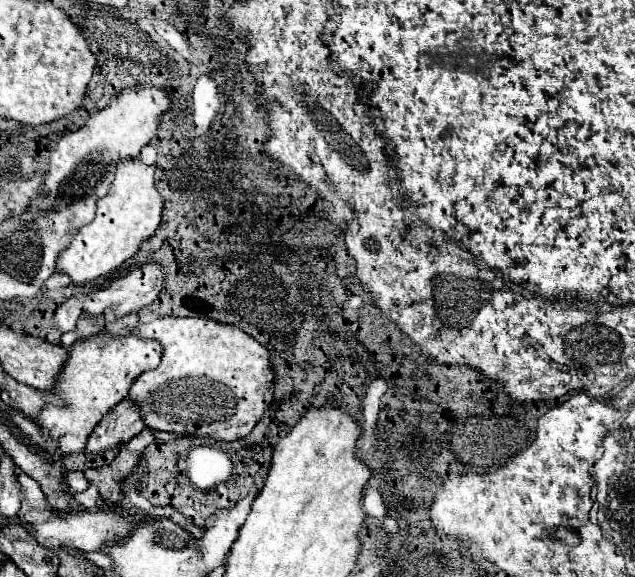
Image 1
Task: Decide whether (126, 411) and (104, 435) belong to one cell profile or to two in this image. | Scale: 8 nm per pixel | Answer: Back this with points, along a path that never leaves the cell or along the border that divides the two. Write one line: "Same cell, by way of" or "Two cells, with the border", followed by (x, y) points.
Same cell, by way of (114, 434)

